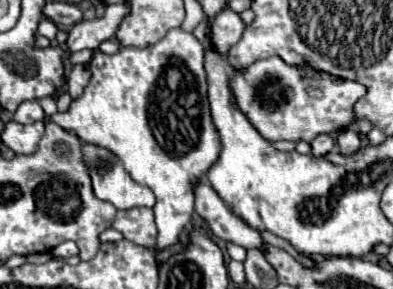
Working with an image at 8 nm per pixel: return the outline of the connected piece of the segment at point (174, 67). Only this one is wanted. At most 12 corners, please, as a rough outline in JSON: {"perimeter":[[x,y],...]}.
{"perimeter":[[204,46],[94,48],[50,118],[154,192],[158,250],[220,156]]}

